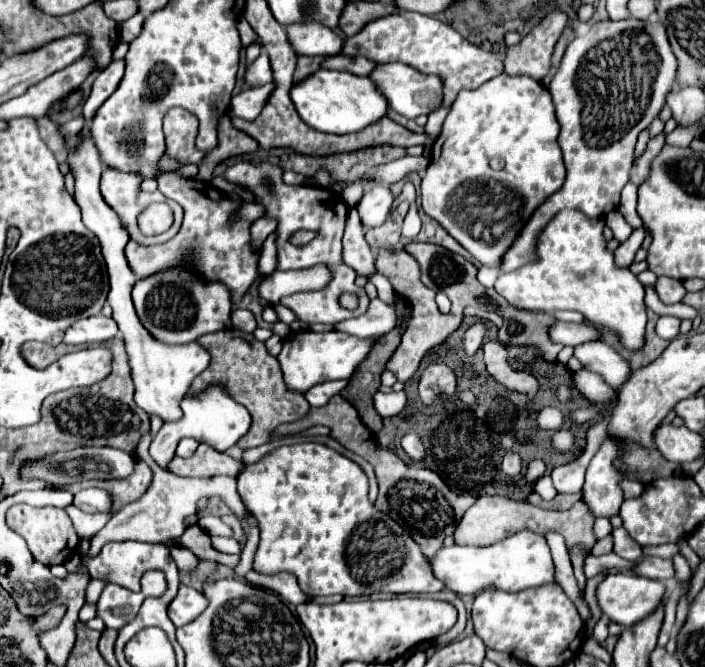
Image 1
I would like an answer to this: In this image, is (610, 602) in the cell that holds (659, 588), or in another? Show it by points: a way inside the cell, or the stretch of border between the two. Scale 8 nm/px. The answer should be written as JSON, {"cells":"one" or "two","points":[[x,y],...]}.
{"cells":"one","points":[[644,606],[617,613]]}

